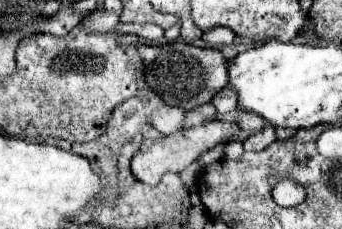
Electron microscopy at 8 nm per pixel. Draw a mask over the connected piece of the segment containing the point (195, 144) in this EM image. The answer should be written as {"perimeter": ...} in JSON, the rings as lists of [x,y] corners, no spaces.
{"perimeter":[[[213,120],[207,124],[195,126],[195,128],[185,128],[181,132],[171,134],[171,136],[163,136],[159,140],[145,140],[141,144],[141,150],[133,156],[133,162],[131,162],[133,176],[145,184],[155,186],[155,184],[159,184],[159,180],[165,172],[183,172],[189,164],[193,164],[199,158],[199,154],[215,148],[217,144],[229,142],[231,136],[235,136],[237,132],[239,132],[239,124]]]}

